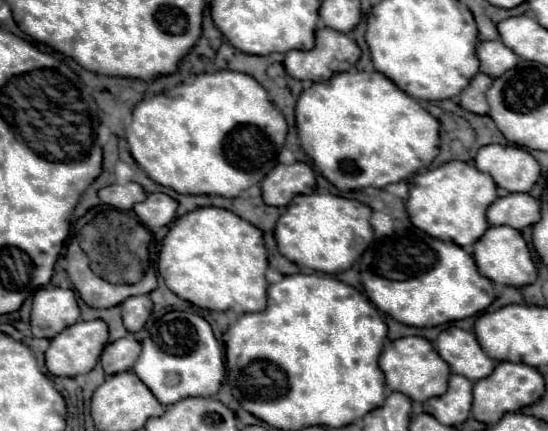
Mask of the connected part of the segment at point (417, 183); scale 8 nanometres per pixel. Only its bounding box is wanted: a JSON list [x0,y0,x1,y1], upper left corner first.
[405,161,497,247]

